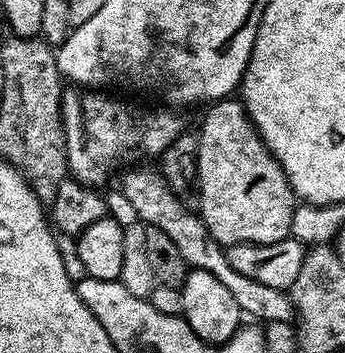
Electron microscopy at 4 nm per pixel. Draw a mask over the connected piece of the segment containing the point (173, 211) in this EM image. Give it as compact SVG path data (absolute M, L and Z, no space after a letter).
M156 168L153 169L129 169L121 177L121 193L125 201L137 212L141 223L151 227L159 227L179 247L179 255L183 255L185 264L190 269L202 269L211 271L231 296L235 303L239 303L242 314L249 319L260 319L262 322L294 320L295 314L290 294L283 289L267 287L264 283L258 283L255 279L247 279L247 275L239 275L231 263L227 263L225 249L215 239L209 237L207 227L202 223L200 216L193 213L172 193L170 182L161 176Z

